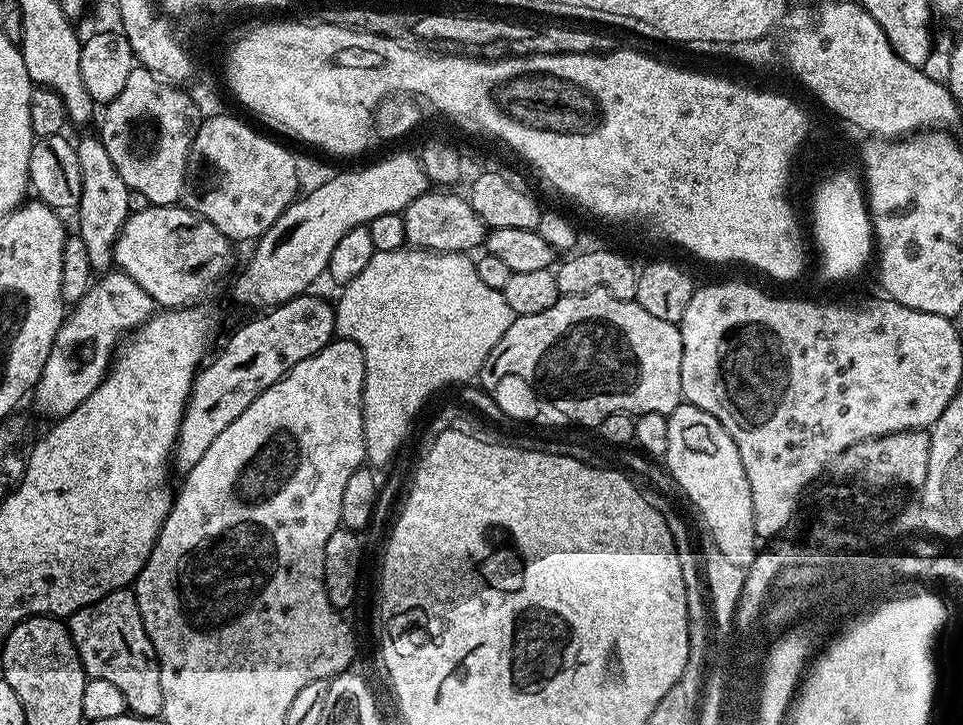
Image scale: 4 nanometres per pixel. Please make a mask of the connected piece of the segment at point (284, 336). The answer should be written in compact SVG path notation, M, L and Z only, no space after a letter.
M305 294L295 296L284 304L277 304L265 316L244 324L224 344L220 356L213 355L207 366L201 367L192 392L188 395L188 405L184 407L184 417L176 435L174 468L180 474L187 474L206 454L210 442L258 398L274 382L278 382L302 358L318 354L336 336L336 310L327 299Z

